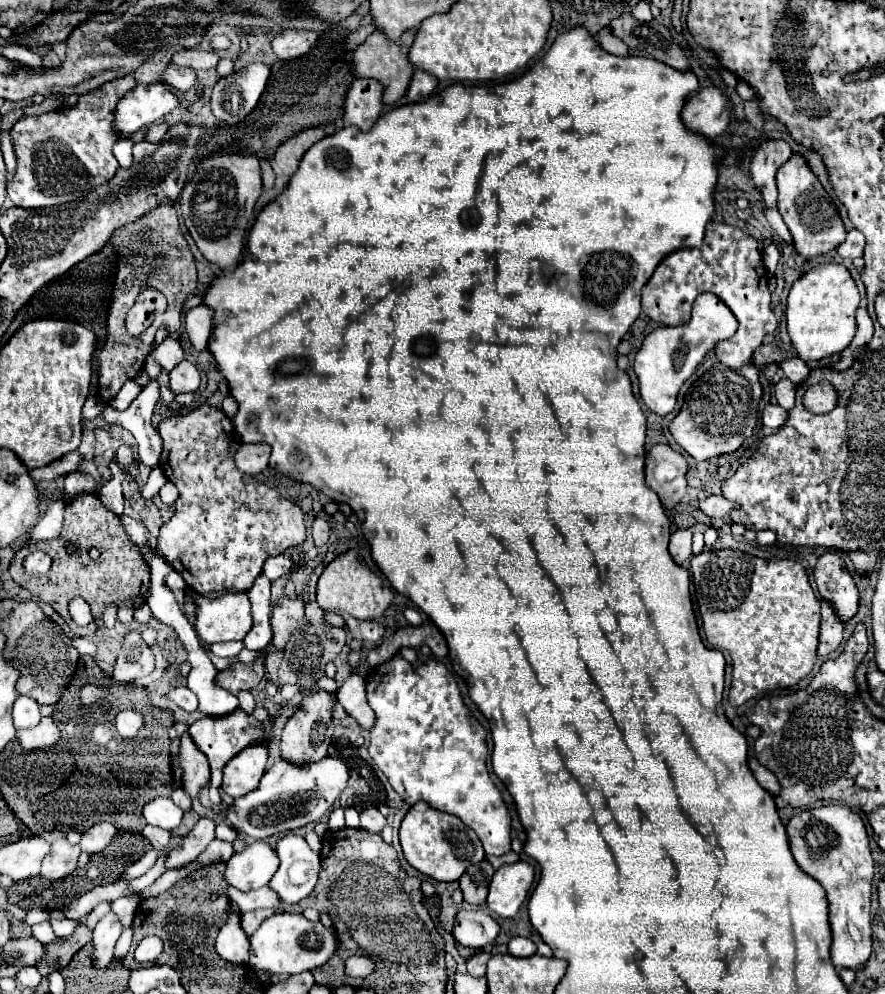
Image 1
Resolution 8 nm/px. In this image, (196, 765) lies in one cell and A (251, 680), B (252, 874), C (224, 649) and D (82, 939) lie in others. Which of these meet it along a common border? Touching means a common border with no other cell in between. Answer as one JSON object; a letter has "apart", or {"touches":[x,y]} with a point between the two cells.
{"A":"apart","B":"apart","C":"apart","D":"apart"}

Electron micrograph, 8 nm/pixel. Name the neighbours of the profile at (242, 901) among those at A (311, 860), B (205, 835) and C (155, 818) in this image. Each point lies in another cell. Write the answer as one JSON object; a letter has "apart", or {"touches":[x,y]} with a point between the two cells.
{"A":{"touches":[277,894]},"B":"apart","C":"apart"}

